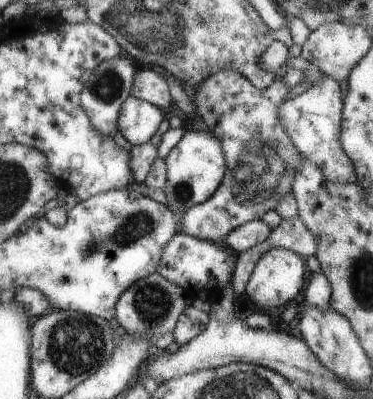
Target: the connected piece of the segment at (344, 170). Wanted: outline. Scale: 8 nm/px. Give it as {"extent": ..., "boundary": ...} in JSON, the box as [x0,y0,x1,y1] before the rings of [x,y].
{"extent":[278,76,356,184],"boundary":[[[322,76],[300,95],[283,101],[278,111],[284,131],[287,131],[299,153],[318,166],[326,180],[349,184],[356,182],[356,176],[353,163],[343,151],[339,140],[343,99],[338,85],[333,77]]]}

